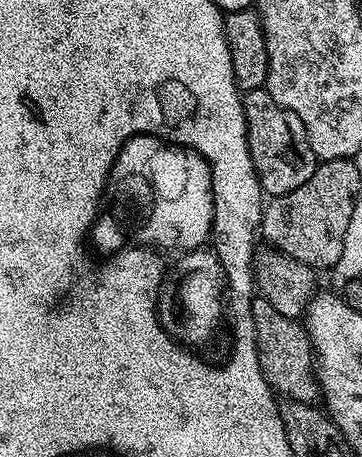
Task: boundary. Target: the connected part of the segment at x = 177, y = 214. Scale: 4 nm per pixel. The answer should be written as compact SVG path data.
M141 134L132 137L120 151L106 181L103 203L114 218L125 222L140 244L176 252L197 250L212 236L214 219L213 173L206 159L189 146L174 146L164 138Z

